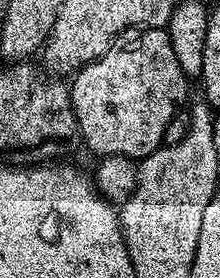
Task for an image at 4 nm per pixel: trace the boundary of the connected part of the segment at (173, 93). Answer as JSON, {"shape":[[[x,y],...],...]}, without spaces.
{"shape":[[[129,28],[127,32],[120,33],[99,60],[77,69],[74,78],[70,84],[70,97],[78,119],[78,135],[81,143],[86,143],[98,158],[120,154],[138,162],[142,157],[150,156],[156,149],[163,147],[168,122],[172,122],[174,115],[188,100],[188,78],[184,70],[180,70],[180,62],[176,62],[166,28]]]}

